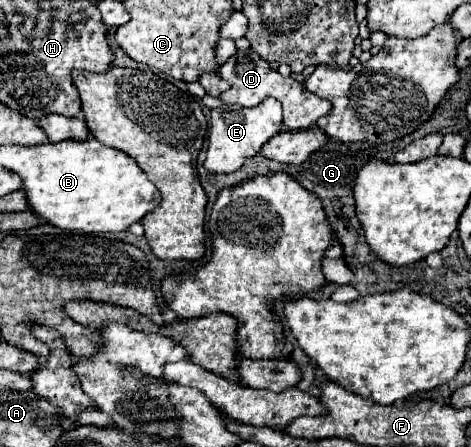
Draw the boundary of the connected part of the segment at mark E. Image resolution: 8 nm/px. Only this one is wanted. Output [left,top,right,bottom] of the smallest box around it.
[205,98,281,174]

